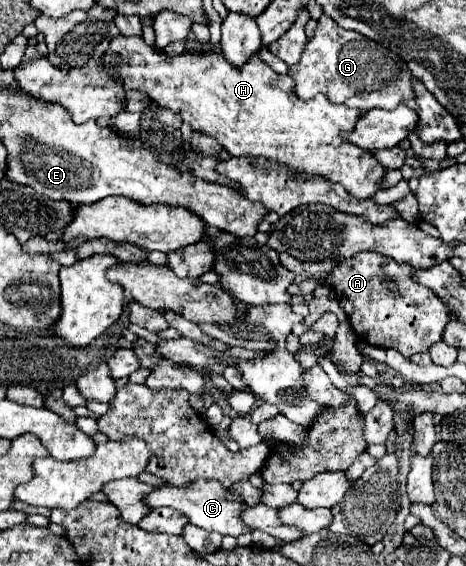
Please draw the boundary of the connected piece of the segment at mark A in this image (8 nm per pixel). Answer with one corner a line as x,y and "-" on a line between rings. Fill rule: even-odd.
357,253
349,259
337,261
325,281
311,277
299,283
299,297
307,297
321,283
327,283
336,293
342,309
359,339
377,347
391,347
405,357
413,353
425,353
433,343
441,341
443,329
449,323
447,307
425,285
411,279
411,267
397,263
379,253

